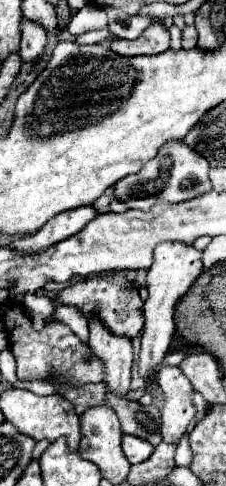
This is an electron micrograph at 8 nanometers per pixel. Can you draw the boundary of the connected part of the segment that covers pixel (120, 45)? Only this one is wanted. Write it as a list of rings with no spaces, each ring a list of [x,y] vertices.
[[[152,24],[136,40],[112,40],[112,52],[120,56],[154,56],[170,48],[170,34],[162,24]]]

